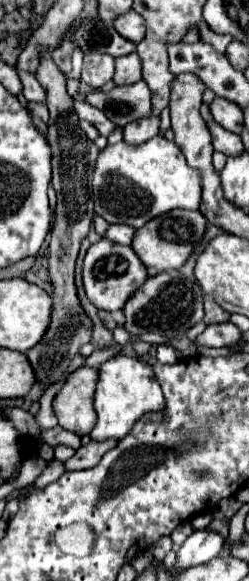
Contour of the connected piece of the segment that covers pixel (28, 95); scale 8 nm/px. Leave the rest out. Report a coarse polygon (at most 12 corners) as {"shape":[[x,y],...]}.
{"shape":[[20,72],[22,94],[26,100],[46,102],[46,94],[34,72]]}

